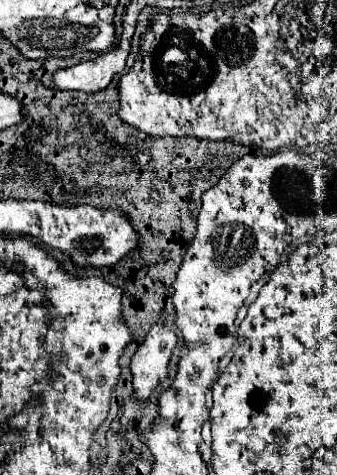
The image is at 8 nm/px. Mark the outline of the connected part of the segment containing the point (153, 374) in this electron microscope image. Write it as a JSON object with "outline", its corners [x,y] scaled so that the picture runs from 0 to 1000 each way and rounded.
{"outline":[[[457,684],[392,752],[392,794],[409,840],[439,840],[451,819],[493,794],[499,760],[528,709],[487,684]]]}

